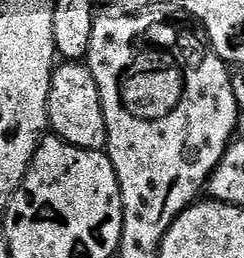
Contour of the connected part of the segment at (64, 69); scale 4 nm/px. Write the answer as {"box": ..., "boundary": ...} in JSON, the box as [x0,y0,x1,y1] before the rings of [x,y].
{"box":[48,62,106,150],"boundary":[[[62,62],[54,69],[50,83],[50,110],[48,124],[68,144],[78,148],[102,150],[106,146],[106,123],[100,102],[100,90],[89,67],[82,62]]]}

